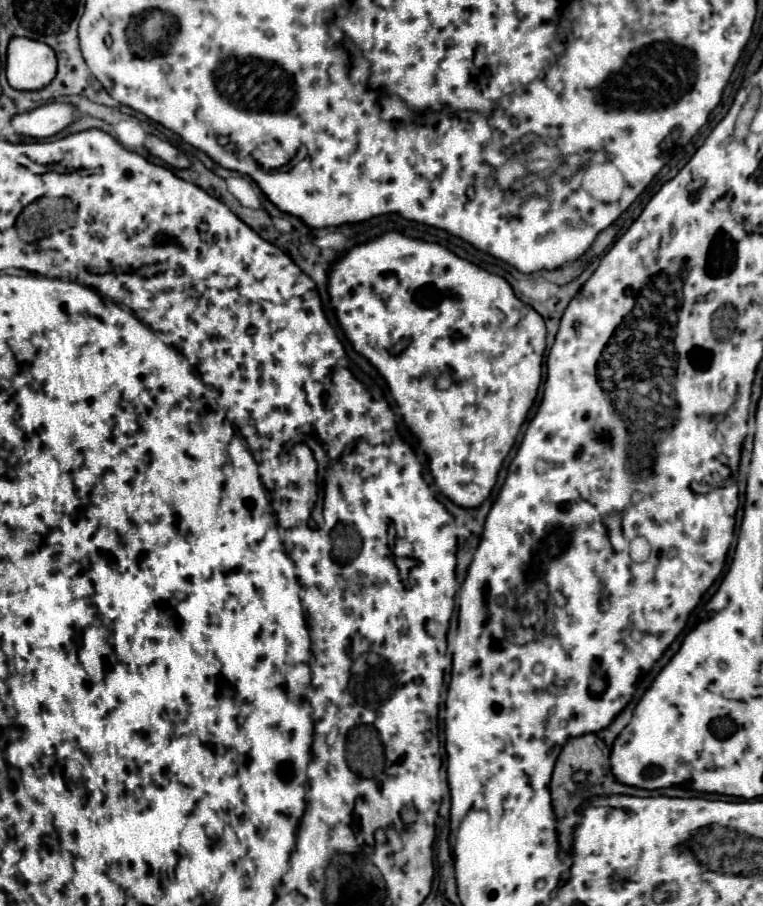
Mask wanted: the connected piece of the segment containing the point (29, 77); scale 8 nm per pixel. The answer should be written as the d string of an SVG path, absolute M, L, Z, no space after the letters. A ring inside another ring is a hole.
M12 37L6 55L6 75L14 89L42 89L56 75L56 55L48 45L40 41L28 37Z

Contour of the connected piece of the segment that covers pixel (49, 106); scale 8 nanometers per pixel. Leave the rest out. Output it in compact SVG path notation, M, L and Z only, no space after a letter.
M46 103L28 113L14 115L10 125L16 133L32 139L48 139L72 125L78 119L78 111L70 103Z

